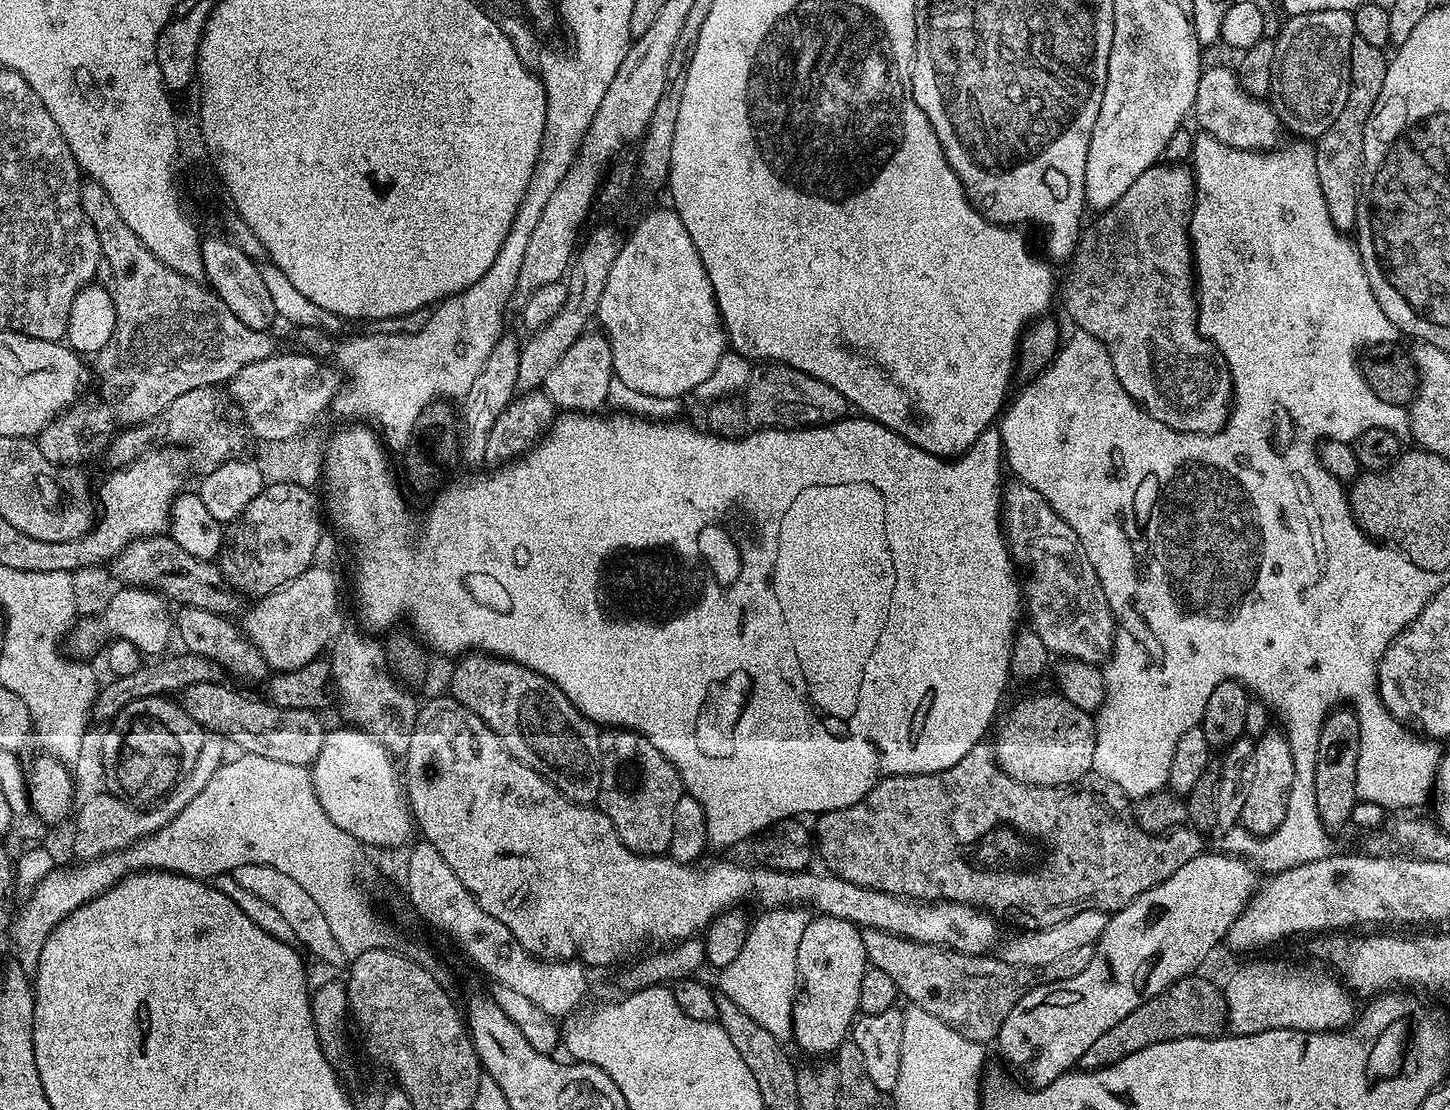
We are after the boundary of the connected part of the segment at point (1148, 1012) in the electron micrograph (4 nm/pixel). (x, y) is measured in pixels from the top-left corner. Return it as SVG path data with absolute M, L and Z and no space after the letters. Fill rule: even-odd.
M1200 974L1184 976L1174 981L1166 990L1162 990L1162 994L1150 998L1150 1002L1142 1002L1142 1006L1126 1014L1122 1022L1110 1026L1110 1030L1101 1034L1086 1050L1086 1054L1082 1054L1079 1067L1097 1072L1100 1068L1114 1066L1114 1062L1130 1054L1138 1054L1138 1050L1154 1046L1158 1042L1195 1036L1215 1038L1225 1031L1227 1019L1228 1005L1224 1002L1223 991L1217 985L1215 988L1210 981L1203 980Z

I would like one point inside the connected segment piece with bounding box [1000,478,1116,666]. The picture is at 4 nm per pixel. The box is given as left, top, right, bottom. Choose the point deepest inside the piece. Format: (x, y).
(1070, 612)

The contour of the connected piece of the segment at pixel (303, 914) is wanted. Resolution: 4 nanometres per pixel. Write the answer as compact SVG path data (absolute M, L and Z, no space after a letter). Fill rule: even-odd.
M251 864L250 866L238 866L230 873L234 882L240 883L245 890L250 890L250 894L258 894L265 902L270 902L282 918L286 918L290 930L294 930L296 944L309 957L317 956L324 964L329 964L332 968L343 969L349 963L350 957L342 954L342 949L338 947L338 942L334 938L334 933L330 931L330 926L326 922L326 917L322 915L322 910L314 906L310 894L290 878L290 874L282 874L279 870L274 870L274 866L262 866L261 864Z

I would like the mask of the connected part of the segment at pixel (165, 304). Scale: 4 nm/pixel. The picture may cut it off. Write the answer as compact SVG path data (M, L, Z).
M81 183L80 201L86 218L98 234L100 254L110 262L114 273L110 291L117 321L114 322L110 340L96 353L94 361L96 372L100 375L100 384L104 387L103 395L109 401L116 400L114 416L119 423L121 420L121 425L140 424L151 419L178 395L194 390L195 387L223 385L238 370L242 370L242 366L273 355L274 348L267 331L250 330L250 326L245 326L243 322L238 322L238 318L234 318L230 306L226 306L226 302L222 302L222 298L218 298L211 288L158 262L158 258L154 258L154 254L150 254L150 250L142 246L142 238L138 238L138 234L134 234L134 230L130 230L130 226L122 222L118 206L114 206L110 194L106 194L101 184Z

